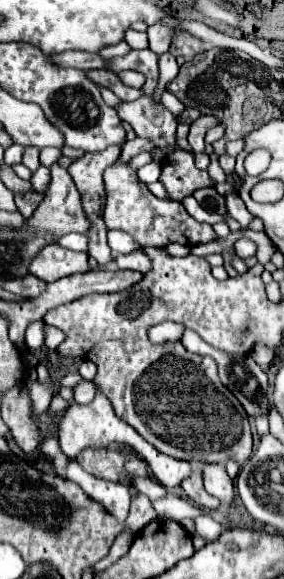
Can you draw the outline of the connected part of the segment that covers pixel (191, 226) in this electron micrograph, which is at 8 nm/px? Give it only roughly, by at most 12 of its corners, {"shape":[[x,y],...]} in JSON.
{"shape":[[137,169],[105,171],[109,229],[141,247],[199,245],[217,235],[179,201],[157,199]]}

